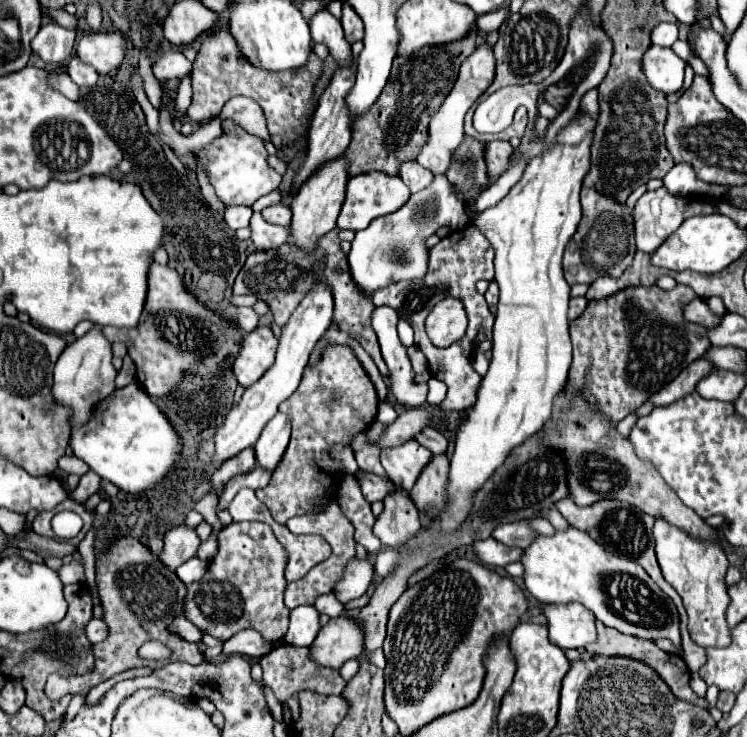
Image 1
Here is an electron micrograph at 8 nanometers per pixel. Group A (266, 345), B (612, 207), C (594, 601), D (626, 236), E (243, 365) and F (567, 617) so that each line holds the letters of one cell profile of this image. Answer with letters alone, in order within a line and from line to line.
A E
B D
C
F

